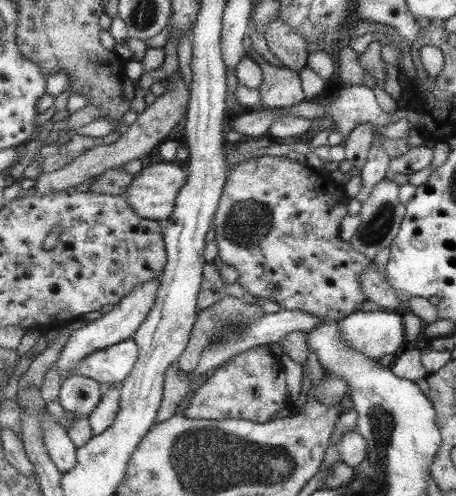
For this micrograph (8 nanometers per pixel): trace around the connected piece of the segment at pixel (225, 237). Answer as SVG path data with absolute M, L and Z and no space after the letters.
M294 155L285 156L254 156L234 166L228 173L227 186L223 190L223 197L220 198L220 206L216 211L215 218L215 240L218 246L217 255L220 256L223 264L229 264L235 272L237 272L237 283L252 294L256 298L266 298L280 305L282 309L299 309L309 312L320 320L328 320L331 322L339 322L343 318L350 316L353 312L360 311L362 304L366 301L364 291L361 290L361 273L365 272L373 259L369 259L365 254L356 250L350 241L340 240L338 234L338 226L342 222L342 218L346 218L348 214L348 198L344 194L344 185L336 184L334 180L326 180L320 172L316 172L314 168L310 168L309 164L300 164L300 161L294 159Z

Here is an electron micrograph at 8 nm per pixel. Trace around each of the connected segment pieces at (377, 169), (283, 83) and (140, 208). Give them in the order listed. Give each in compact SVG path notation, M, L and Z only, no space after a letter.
M371 145L366 164L361 168L360 176L363 180L363 187L356 197L360 202L364 202L370 196L374 184L378 184L380 180L388 176L388 167L390 167L391 160L380 145Z
M258 60L257 64L263 72L263 82L258 89L260 92L260 107L288 108L306 101L298 71L292 71L286 67L272 66L266 60Z
M160 162L146 166L134 175L124 197L140 218L164 224L175 210L179 190L188 182L188 175L176 164Z

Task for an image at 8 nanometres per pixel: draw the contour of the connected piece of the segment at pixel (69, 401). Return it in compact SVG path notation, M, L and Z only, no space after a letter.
M72 374L65 378L60 402L67 412L90 417L103 401L107 387L93 378Z

